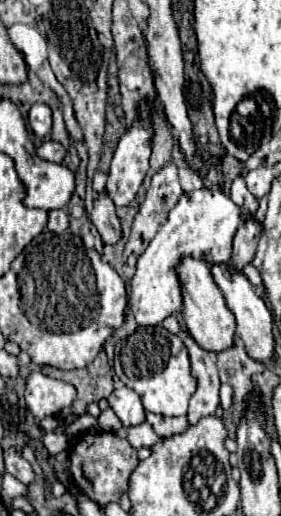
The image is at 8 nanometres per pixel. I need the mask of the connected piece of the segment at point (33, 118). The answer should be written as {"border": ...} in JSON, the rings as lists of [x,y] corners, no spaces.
{"border":[[[35,103],[29,109],[29,125],[37,137],[45,137],[51,131],[51,109],[45,103]]]}

